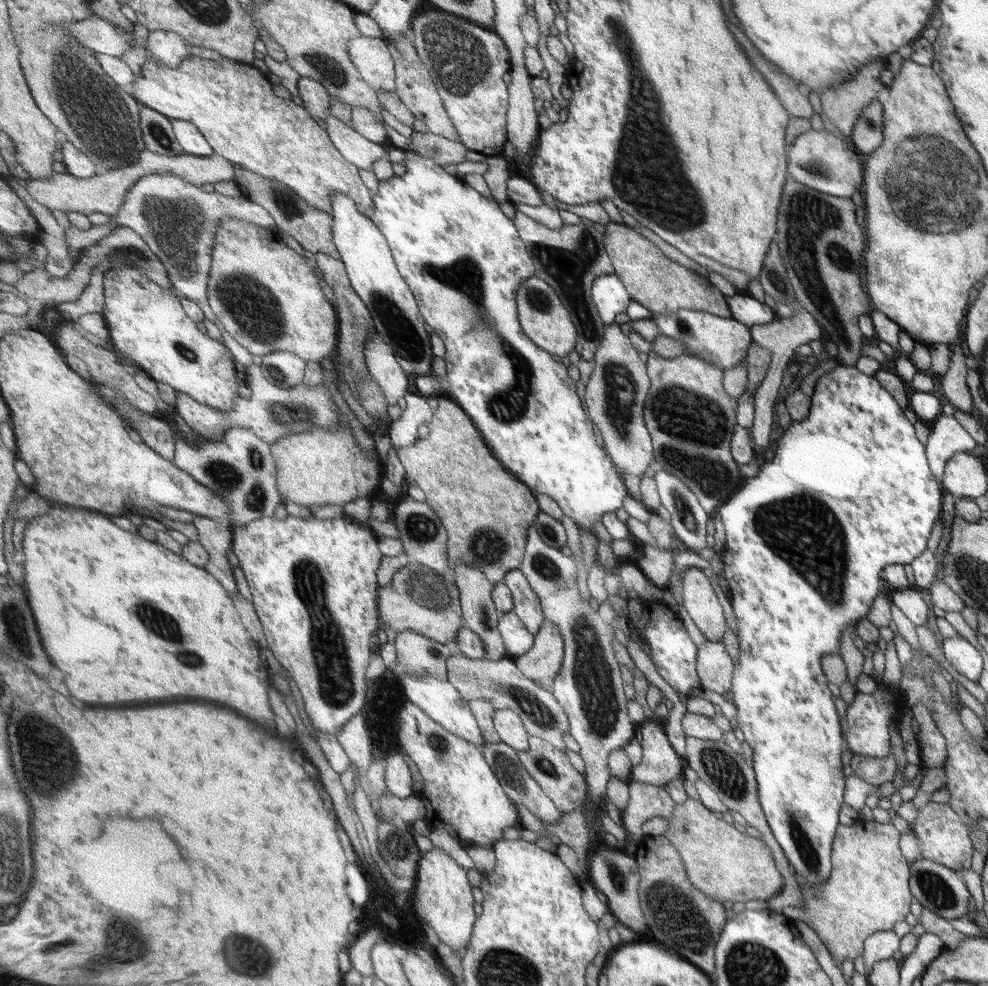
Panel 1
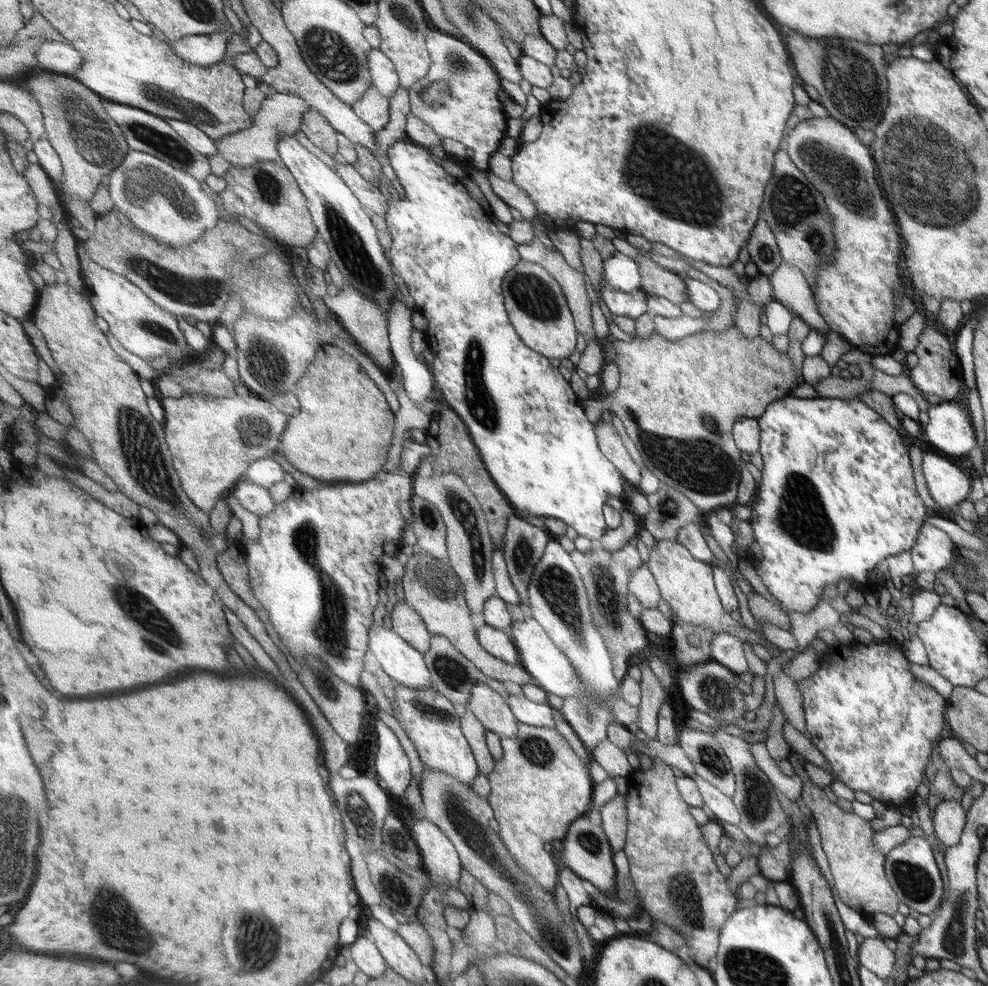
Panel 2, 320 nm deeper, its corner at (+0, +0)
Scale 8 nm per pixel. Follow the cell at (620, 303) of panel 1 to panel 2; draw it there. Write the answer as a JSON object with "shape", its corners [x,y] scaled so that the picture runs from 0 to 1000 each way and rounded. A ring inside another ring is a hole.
{"shape":[[[624,257],[620,262],[610,264],[611,282],[631,296],[650,293],[651,279],[648,268],[633,258]]]}

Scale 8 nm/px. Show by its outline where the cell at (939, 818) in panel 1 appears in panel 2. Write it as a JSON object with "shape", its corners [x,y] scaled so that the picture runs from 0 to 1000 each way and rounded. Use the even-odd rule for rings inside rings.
{"shape":[[[963,810],[951,813],[943,828],[945,846],[956,860],[966,857],[972,851],[977,833],[978,824],[972,812]]]}

